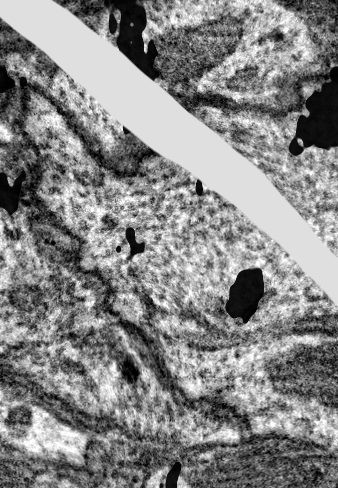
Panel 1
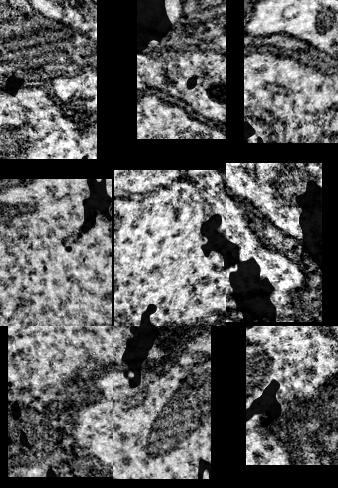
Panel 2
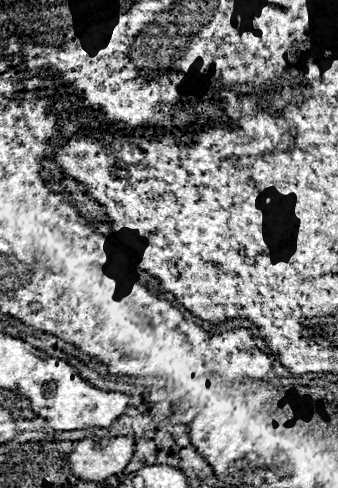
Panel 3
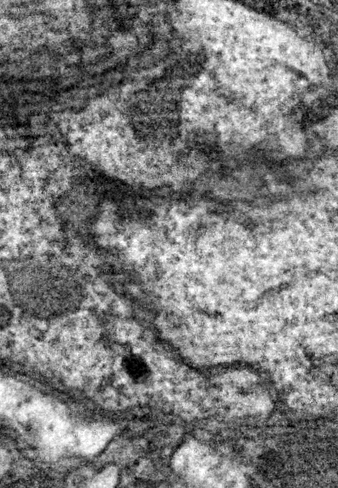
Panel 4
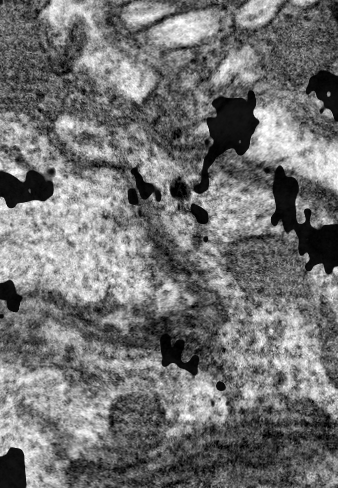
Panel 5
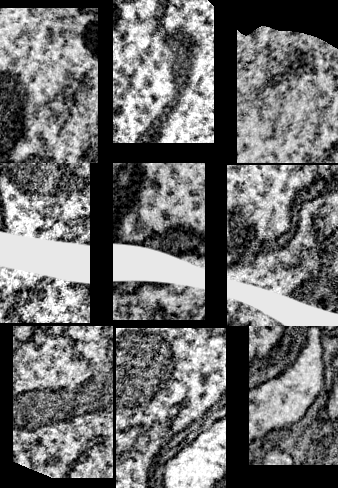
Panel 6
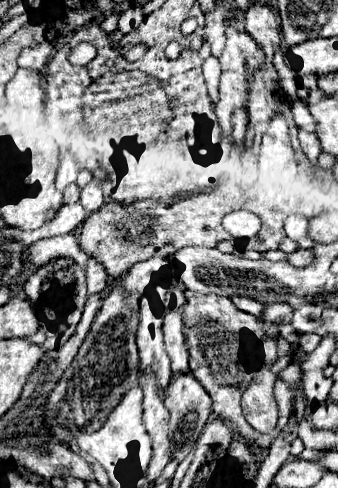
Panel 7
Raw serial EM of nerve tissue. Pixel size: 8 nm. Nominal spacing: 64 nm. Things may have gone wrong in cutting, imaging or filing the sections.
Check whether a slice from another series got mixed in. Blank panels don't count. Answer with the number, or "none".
7

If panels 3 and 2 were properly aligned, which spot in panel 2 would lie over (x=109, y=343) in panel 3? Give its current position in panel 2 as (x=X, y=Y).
(x=275, y=83)

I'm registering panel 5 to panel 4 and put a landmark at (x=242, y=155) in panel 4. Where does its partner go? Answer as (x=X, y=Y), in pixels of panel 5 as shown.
(x=45, y=364)

